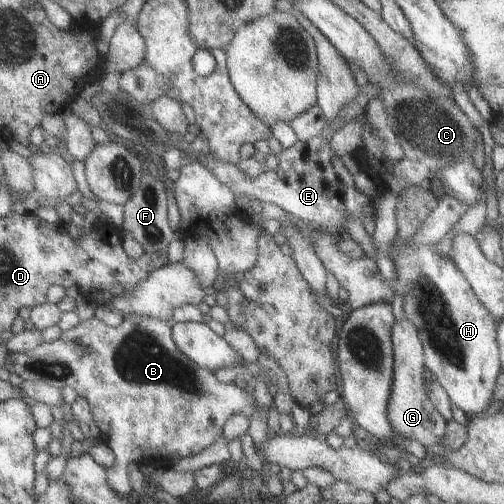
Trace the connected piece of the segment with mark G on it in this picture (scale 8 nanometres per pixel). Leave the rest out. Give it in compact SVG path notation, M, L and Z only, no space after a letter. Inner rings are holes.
M404 316L397 318L389 330L392 345L392 386L390 398L388 399L386 416L395 433L401 439L416 441L425 449L433 445L439 445L444 436L446 421L433 409L428 402L427 396L422 388L424 382L422 372L424 359L422 356L422 345L417 335L415 326Z

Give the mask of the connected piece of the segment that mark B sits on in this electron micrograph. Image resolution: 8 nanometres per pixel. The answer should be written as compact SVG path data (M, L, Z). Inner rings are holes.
M125 316L115 328L94 317L87 318L51 342L41 343L27 352L9 352L3 368L5 361L9 362L5 369L9 373L23 380L43 382L59 390L67 386L89 404L93 424L99 428L101 437L115 457L113 466L105 468L105 482L121 498L132 490L127 479L129 464L143 456L167 458L171 462L198 454L221 436L223 424L231 414L241 413L250 418L254 409L255 400L249 387L239 389L233 383L221 383L211 370L197 368L175 348L171 340L171 327L159 318Z

